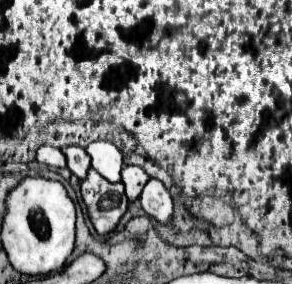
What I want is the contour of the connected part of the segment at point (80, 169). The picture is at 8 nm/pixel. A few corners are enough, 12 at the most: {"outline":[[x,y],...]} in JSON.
{"outline":[[64,147],[68,169],[86,179],[90,157],[82,147]]}

